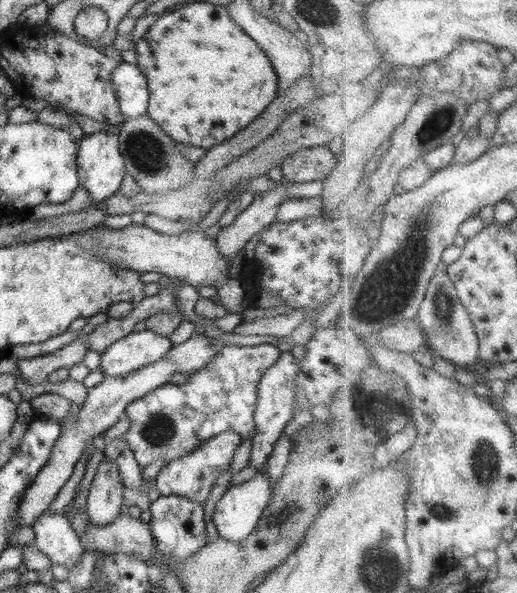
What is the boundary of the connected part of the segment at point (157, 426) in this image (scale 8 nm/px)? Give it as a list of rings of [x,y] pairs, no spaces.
[[[270,344],[259,346],[221,346],[216,356],[202,368],[193,372],[190,379],[178,386],[166,384],[156,388],[144,397],[134,400],[126,407],[125,414],[131,420],[130,428],[122,434],[130,450],[134,452],[140,469],[162,460],[166,467],[171,461],[194,452],[203,442],[223,432],[235,432],[242,440],[252,439],[256,434],[254,411],[258,401],[258,383],[282,354],[280,347]]]

